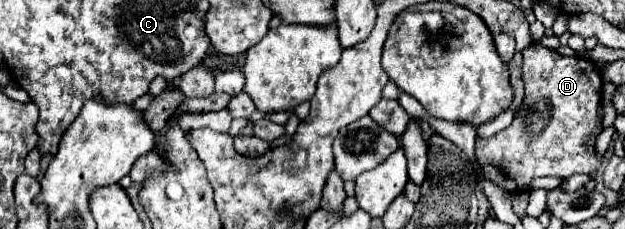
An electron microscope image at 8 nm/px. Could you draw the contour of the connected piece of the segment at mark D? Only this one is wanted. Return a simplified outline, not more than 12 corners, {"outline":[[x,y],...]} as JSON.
{"outline":[[531,42],[513,124],[477,138],[485,178],[593,174],[603,78]]}

